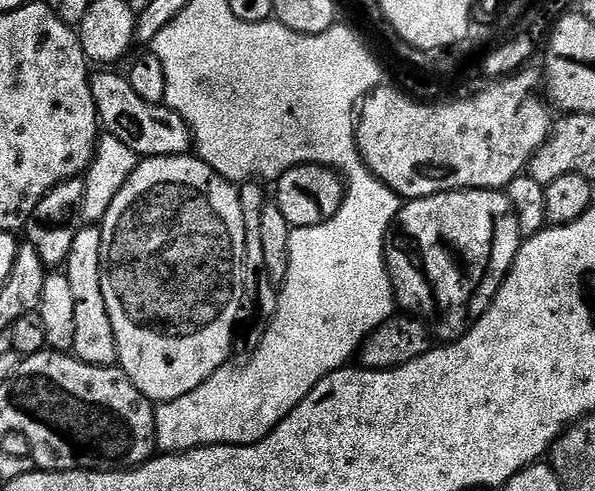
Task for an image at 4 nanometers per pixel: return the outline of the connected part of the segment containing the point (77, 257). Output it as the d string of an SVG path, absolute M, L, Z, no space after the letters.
M79 227L76 238L72 242L72 250L66 259L64 271L68 283L72 285L72 295L76 302L76 342L72 349L73 355L92 366L113 368L118 363L118 351L112 320L108 318L108 308L104 306L104 294L100 282L101 241L101 227Z

